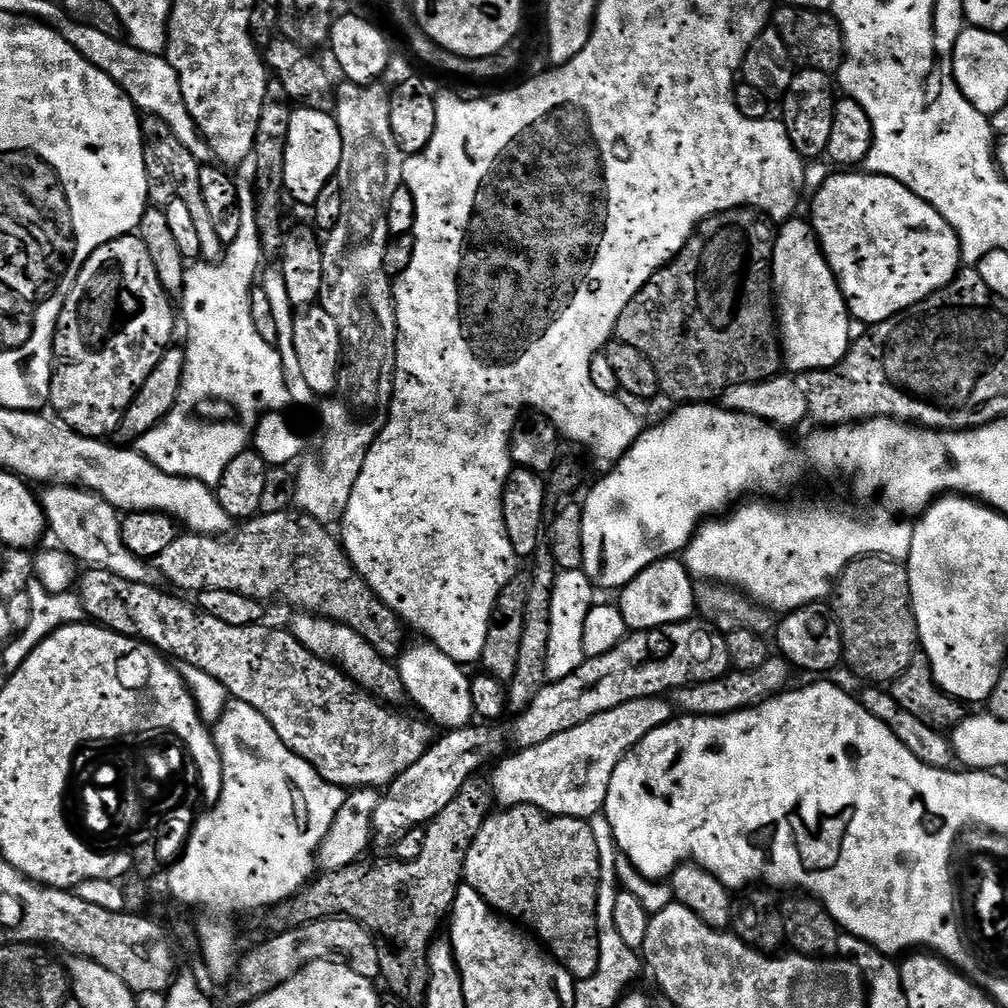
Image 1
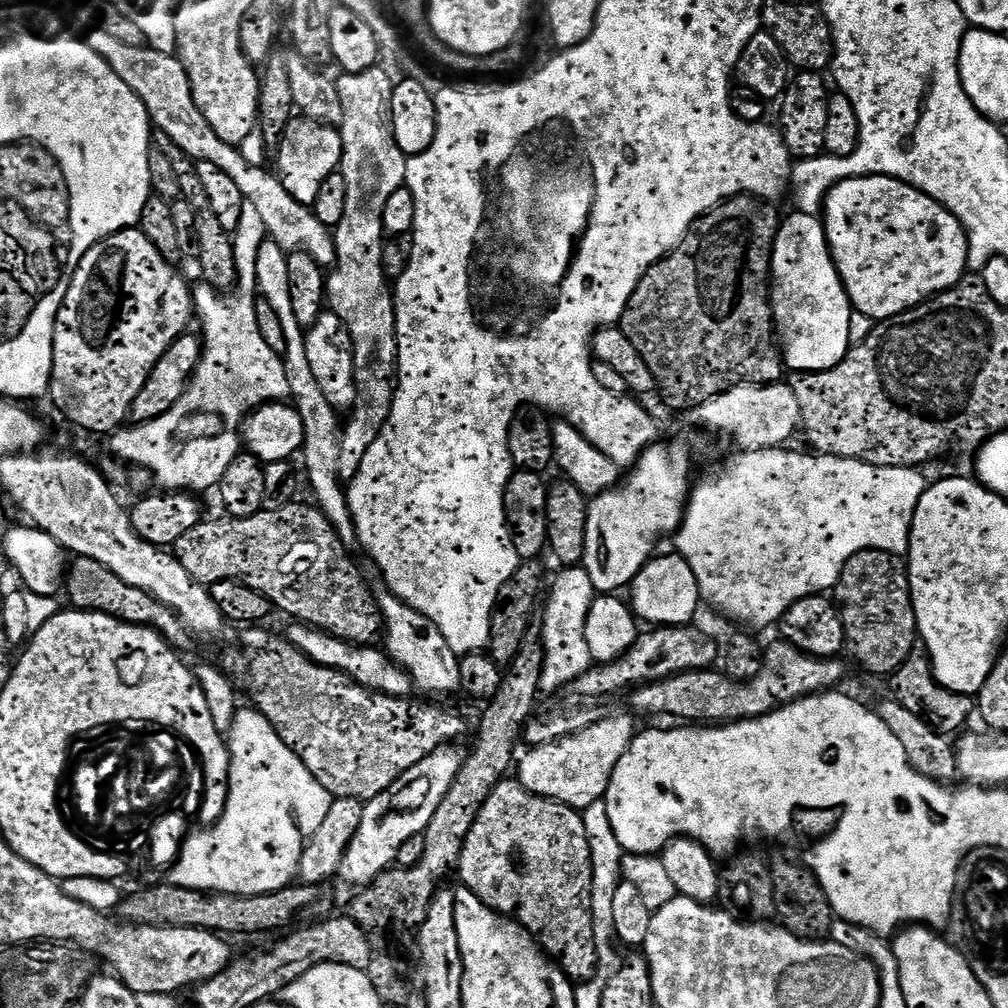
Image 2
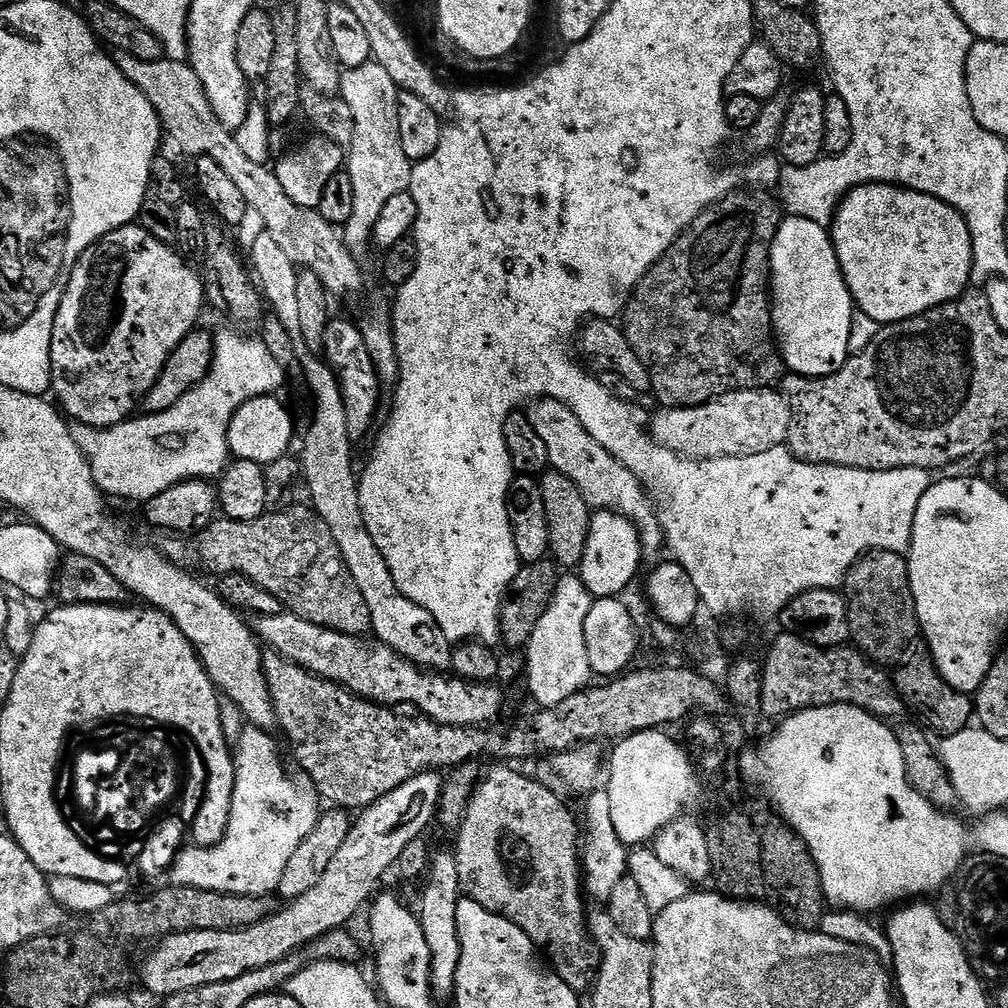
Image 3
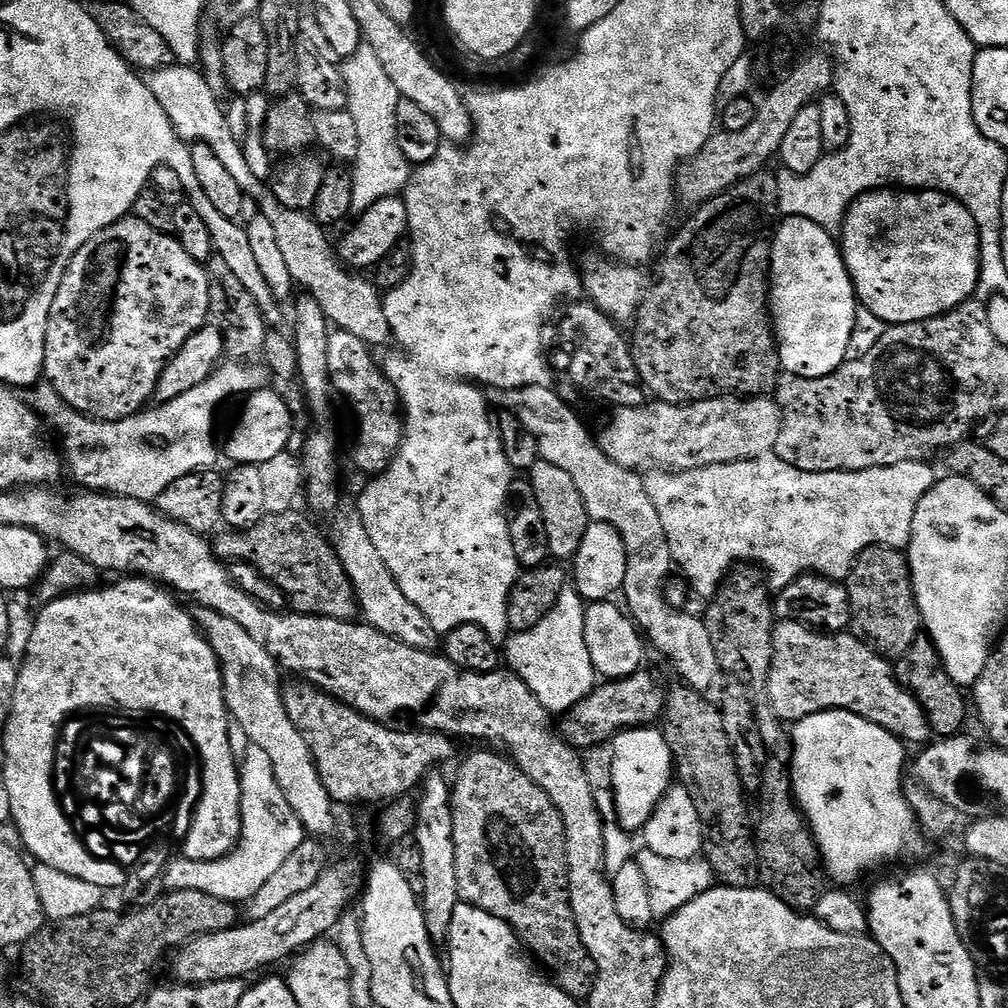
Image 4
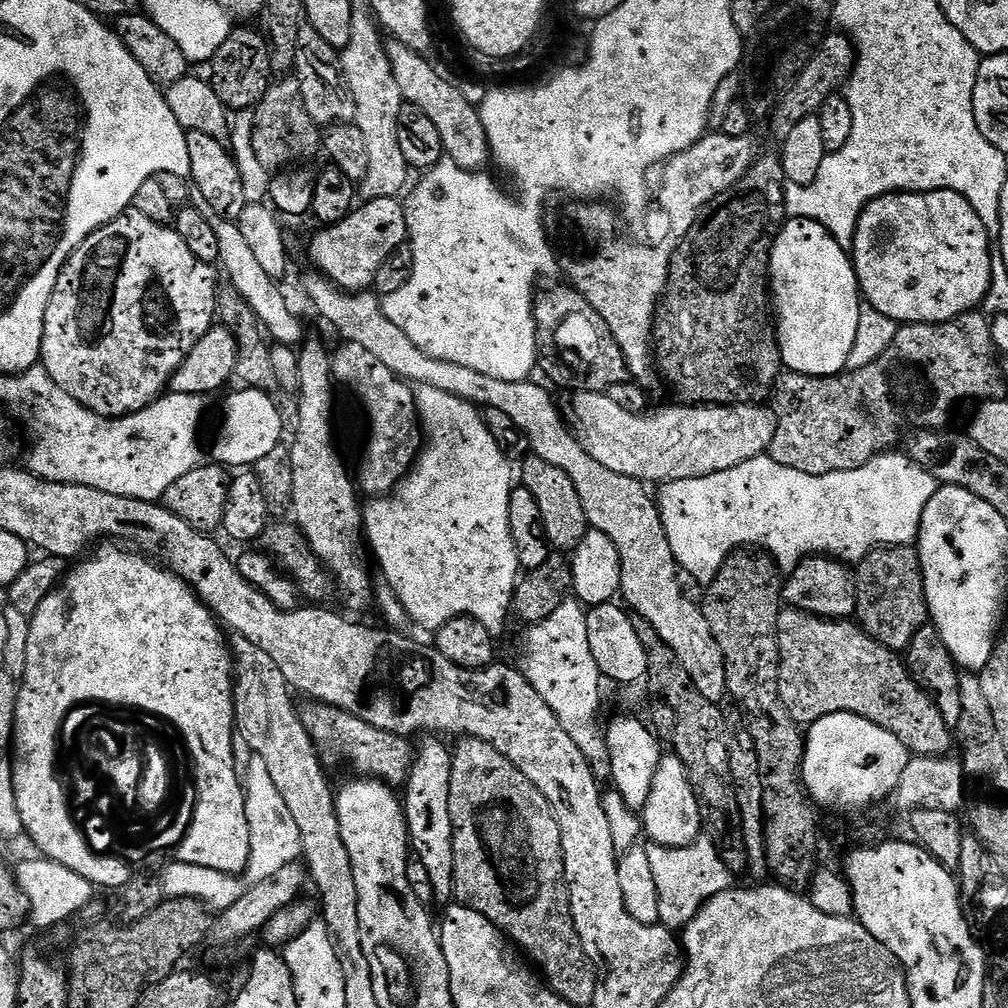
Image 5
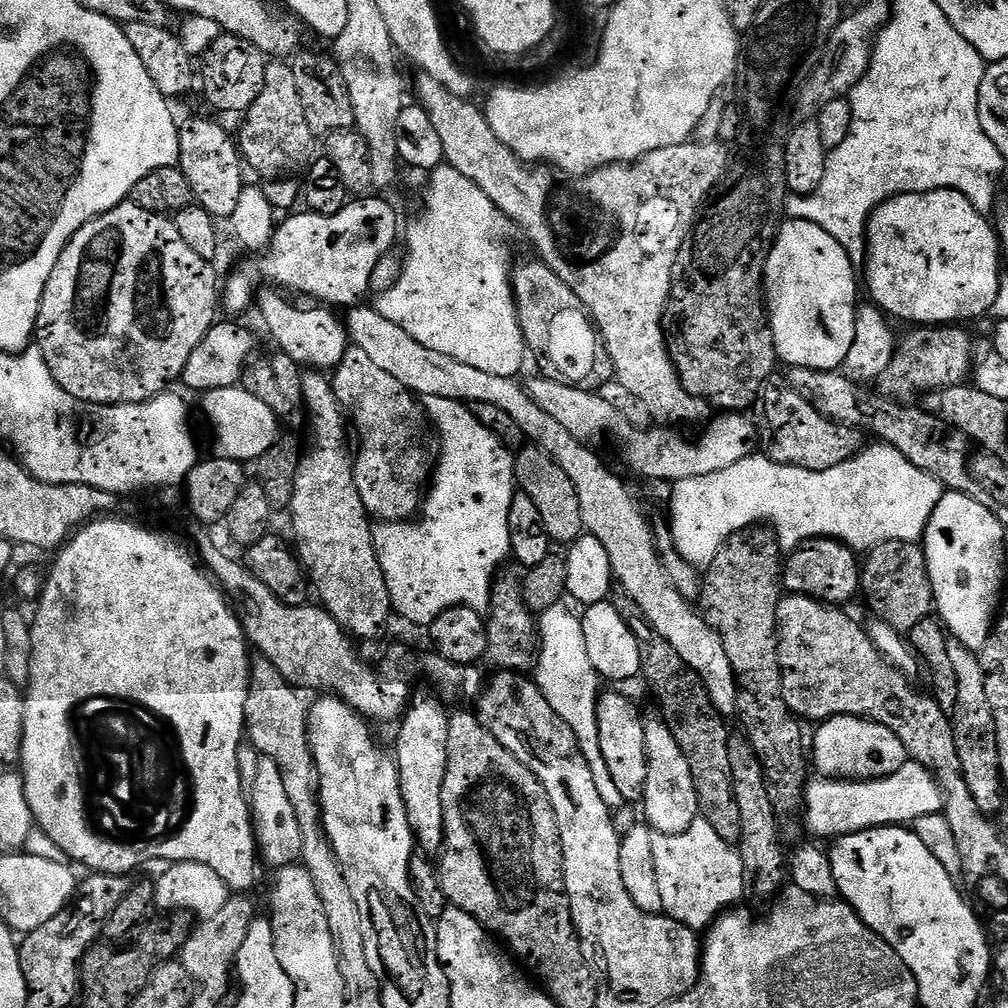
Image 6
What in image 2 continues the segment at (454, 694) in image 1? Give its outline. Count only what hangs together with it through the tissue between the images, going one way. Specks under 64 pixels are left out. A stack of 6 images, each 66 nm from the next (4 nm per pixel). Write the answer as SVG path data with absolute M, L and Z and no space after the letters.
M388 588L375 591L384 619L384 648L396 664L408 673L417 691L428 694L450 694L461 687L460 659L450 648L438 626L409 604L402 602Z

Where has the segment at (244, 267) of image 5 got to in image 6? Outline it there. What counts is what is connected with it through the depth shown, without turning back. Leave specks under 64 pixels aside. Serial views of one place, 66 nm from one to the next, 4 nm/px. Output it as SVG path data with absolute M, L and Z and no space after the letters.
M264 292L256 300L256 308L260 310L262 320L268 328L269 334L278 344L277 348L283 355L304 368L311 368L322 372L335 370L348 352L350 341L348 329L335 316L337 313L328 308L314 306L312 310L294 308L293 304L276 292Z

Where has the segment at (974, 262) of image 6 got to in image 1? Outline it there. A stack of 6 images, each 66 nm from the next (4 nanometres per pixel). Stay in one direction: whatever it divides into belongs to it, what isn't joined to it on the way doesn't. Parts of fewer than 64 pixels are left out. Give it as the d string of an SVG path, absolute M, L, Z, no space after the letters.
M840 170L837 173L837 176L836 173L829 175L825 183L815 189L810 223L842 290L849 316L861 319L869 326L886 322L886 318L894 318L894 314L922 302L955 278L962 267L960 239L950 222L946 222L934 206L889 176L871 175L864 170Z

